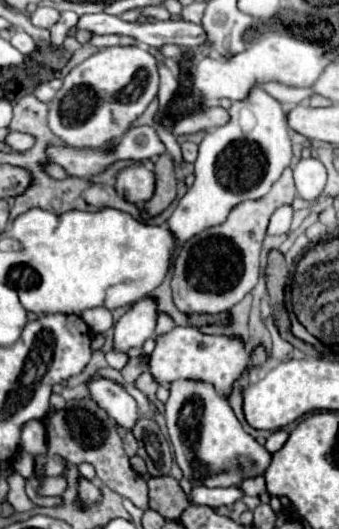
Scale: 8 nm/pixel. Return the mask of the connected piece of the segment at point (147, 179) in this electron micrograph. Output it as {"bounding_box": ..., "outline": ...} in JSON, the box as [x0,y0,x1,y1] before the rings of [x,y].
{"bounding_box":[115,164,155,204],"outline":[[[141,164],[127,166],[127,168],[123,168],[123,170],[117,174],[115,190],[117,190],[127,202],[133,202],[133,204],[147,202],[147,200],[153,196],[153,192],[155,192],[153,172],[149,172],[149,170],[147,170],[145,166],[141,166]]]}

